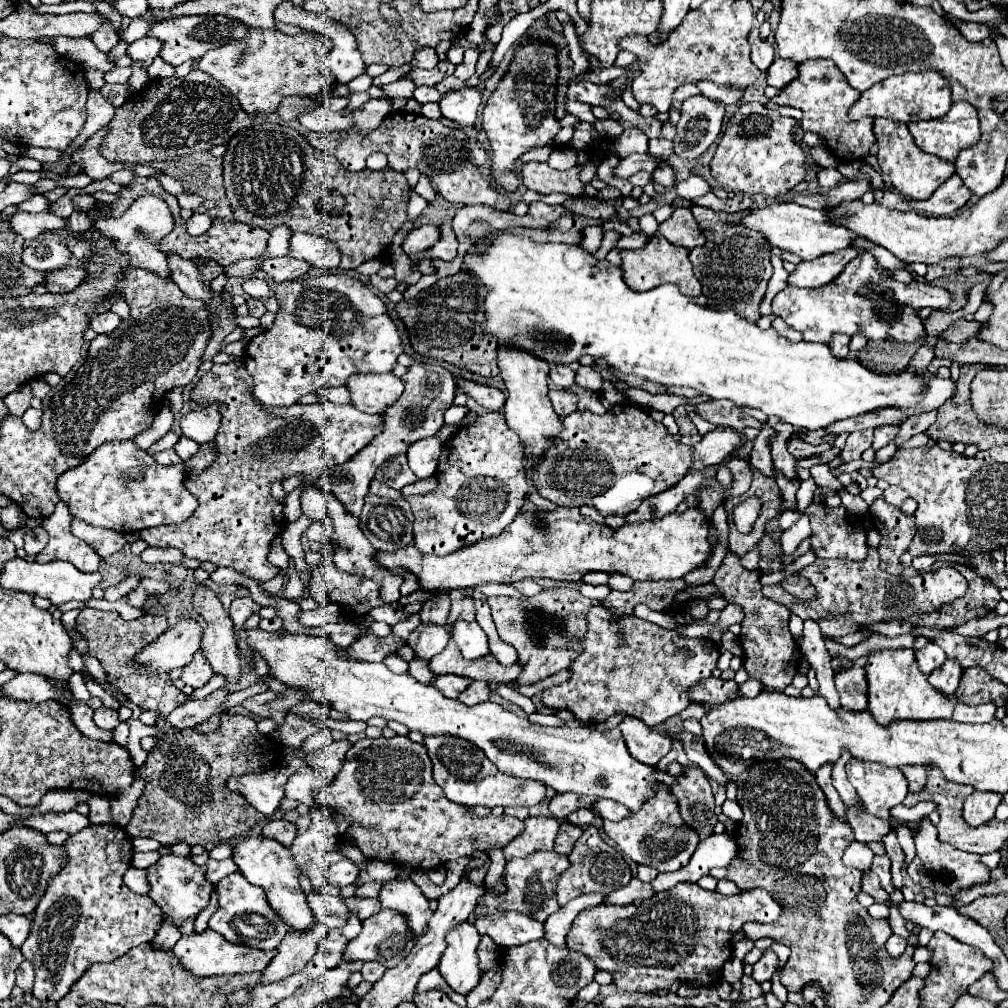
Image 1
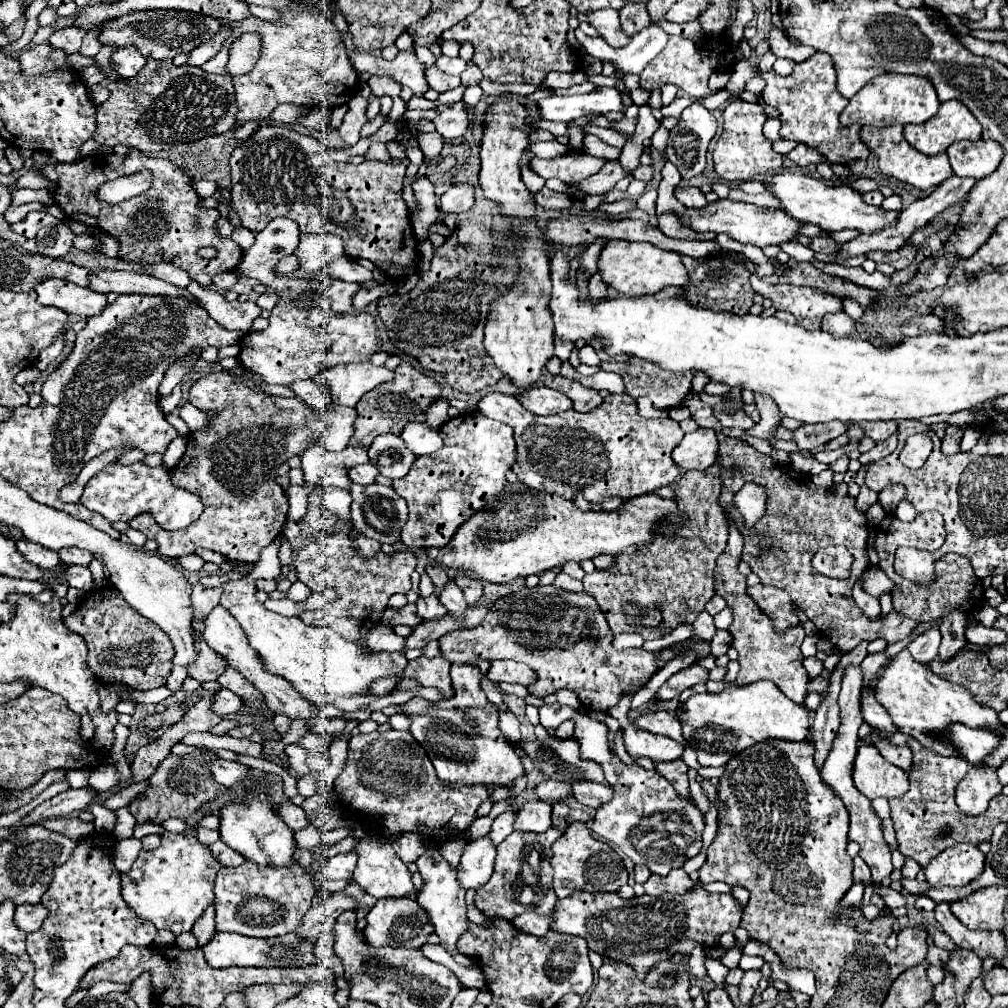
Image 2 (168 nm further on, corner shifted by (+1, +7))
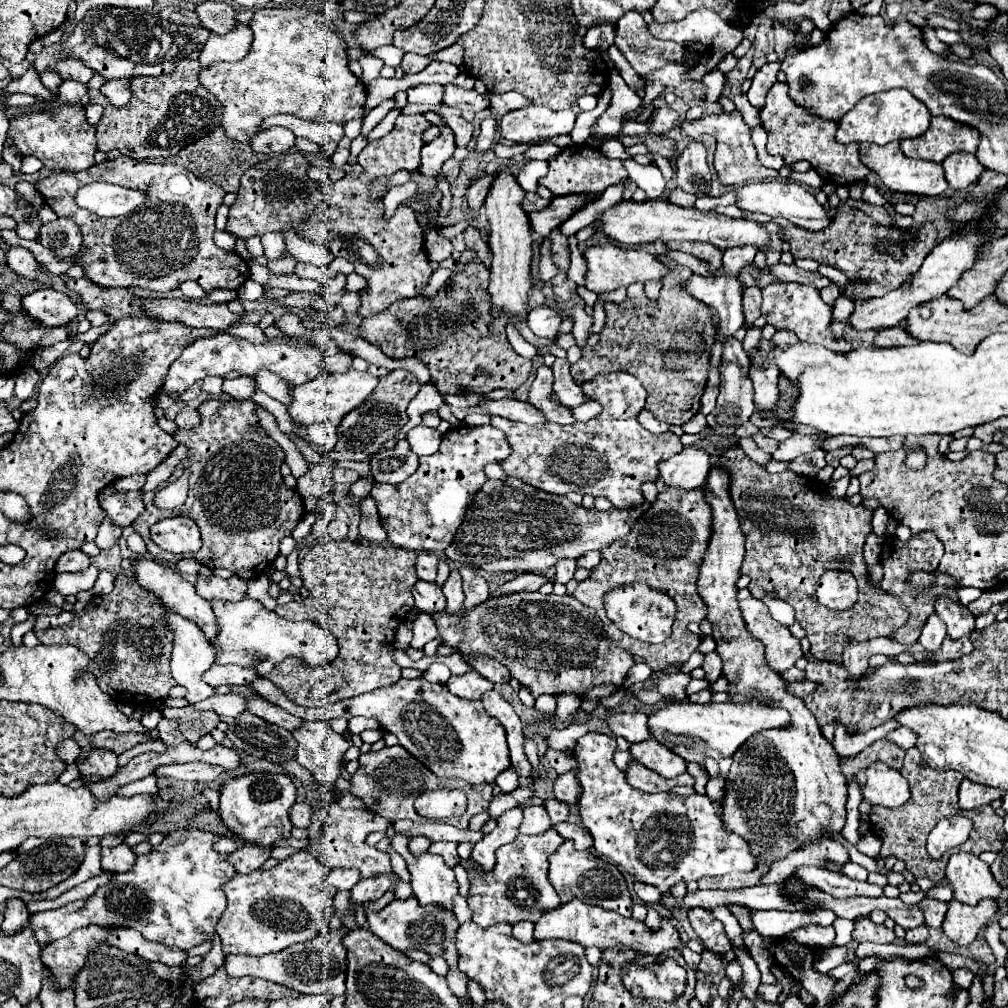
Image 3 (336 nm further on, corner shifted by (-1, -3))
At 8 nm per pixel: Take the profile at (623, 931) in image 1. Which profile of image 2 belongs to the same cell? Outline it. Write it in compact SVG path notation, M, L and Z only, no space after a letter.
M697 886L683 896L667 892L667 894L661 894L659 898L645 894L641 898L639 896L633 898L633 900L623 900L619 894L575 892L569 898L557 900L555 910L553 910L551 930L585 938L591 950L599 952L601 956L609 956L611 960L627 962L629 966L635 968L635 972L643 980L655 962L667 960L675 952L689 956L695 946L703 946L703 948L717 946L721 934L733 932L739 926L739 922L741 922L741 908L731 894L711 894L711 892L703 890L701 886Z

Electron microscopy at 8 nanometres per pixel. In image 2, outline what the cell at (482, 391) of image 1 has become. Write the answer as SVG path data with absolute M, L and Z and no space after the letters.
M491 392L483 396L483 400L479 402L479 410L489 418L501 420L513 428L517 444L517 460L511 466L511 470L523 484L535 490L555 492L567 500L571 500L577 492L581 492L589 502L603 502L609 496L629 500L653 492L655 488L669 486L681 476L675 462L671 462L671 450L683 438L681 426L671 418L657 418L657 420L641 418L634 403L636 399L627 393L609 394L597 408L585 414L567 410L555 416L535 416L523 410L523 406L519 406L515 396Z

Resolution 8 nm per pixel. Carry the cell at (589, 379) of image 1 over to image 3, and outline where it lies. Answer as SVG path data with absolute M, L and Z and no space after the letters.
M557 358L553 362L553 376L555 376L553 392L557 394L557 398L563 406L575 408L575 406L581 406L585 402L585 396L581 396L581 386L573 380L573 376L569 372L567 360Z

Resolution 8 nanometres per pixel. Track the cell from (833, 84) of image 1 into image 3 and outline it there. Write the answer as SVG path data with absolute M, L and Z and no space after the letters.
M775 82L767 92L767 102L761 110L763 126L769 134L767 152L769 154L781 154L787 164L797 160L809 160L811 166L819 172L819 176L825 178L825 182L837 184L837 186L849 186L853 182L861 182L869 168L859 160L859 144L839 144L835 140L837 122L821 120L803 106L795 104L787 92L787 84Z

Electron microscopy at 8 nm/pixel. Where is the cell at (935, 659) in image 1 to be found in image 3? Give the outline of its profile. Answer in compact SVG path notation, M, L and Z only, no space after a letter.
M933 614L933 616L929 616L927 624L923 626L923 632L921 632L919 642L925 646L925 652L927 654L935 654L941 648L945 636L947 636L945 634L945 624L941 624L939 616Z

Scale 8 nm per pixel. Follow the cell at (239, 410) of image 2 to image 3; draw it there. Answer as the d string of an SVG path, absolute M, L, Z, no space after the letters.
M207 400L199 406L201 424L193 430L179 430L175 434L179 444L189 446L189 454L167 482L177 480L189 470L189 496L183 506L161 510L153 502L157 490L145 492L145 512L131 524L145 540L155 560L177 564L183 558L165 552L149 538L149 528L157 520L181 514L193 518L201 530L203 546L189 554L201 564L209 568L227 568L245 580L257 578L273 564L279 554L279 540L291 536L295 524L303 516L303 500L283 484L279 468L285 462L285 452L263 430L255 414L257 408L253 400Z

